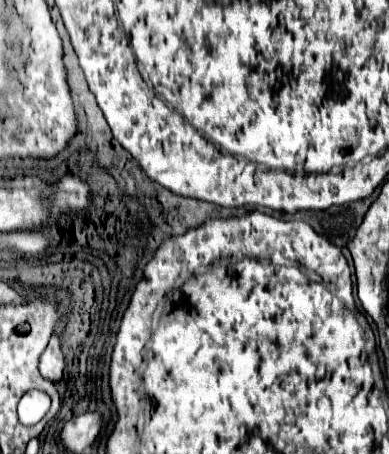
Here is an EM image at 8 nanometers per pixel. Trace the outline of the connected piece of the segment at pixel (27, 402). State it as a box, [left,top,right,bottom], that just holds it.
[18,391,51,425]

